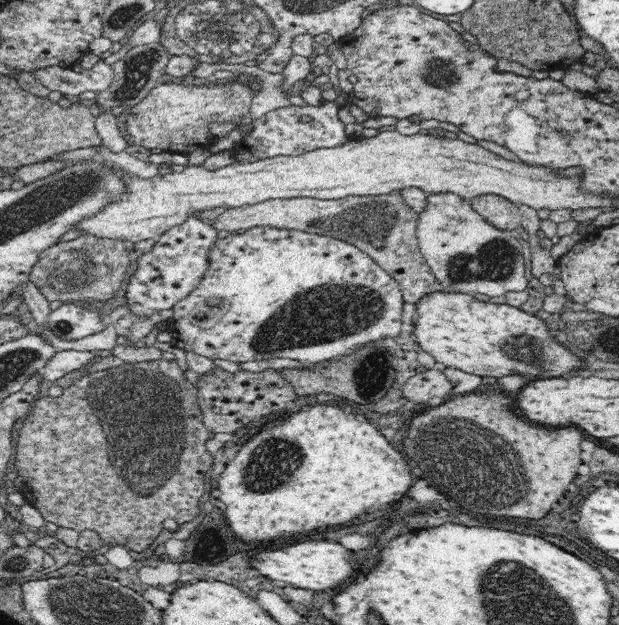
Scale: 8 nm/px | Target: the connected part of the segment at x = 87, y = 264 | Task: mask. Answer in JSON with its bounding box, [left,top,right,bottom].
[28,235,135,304]

